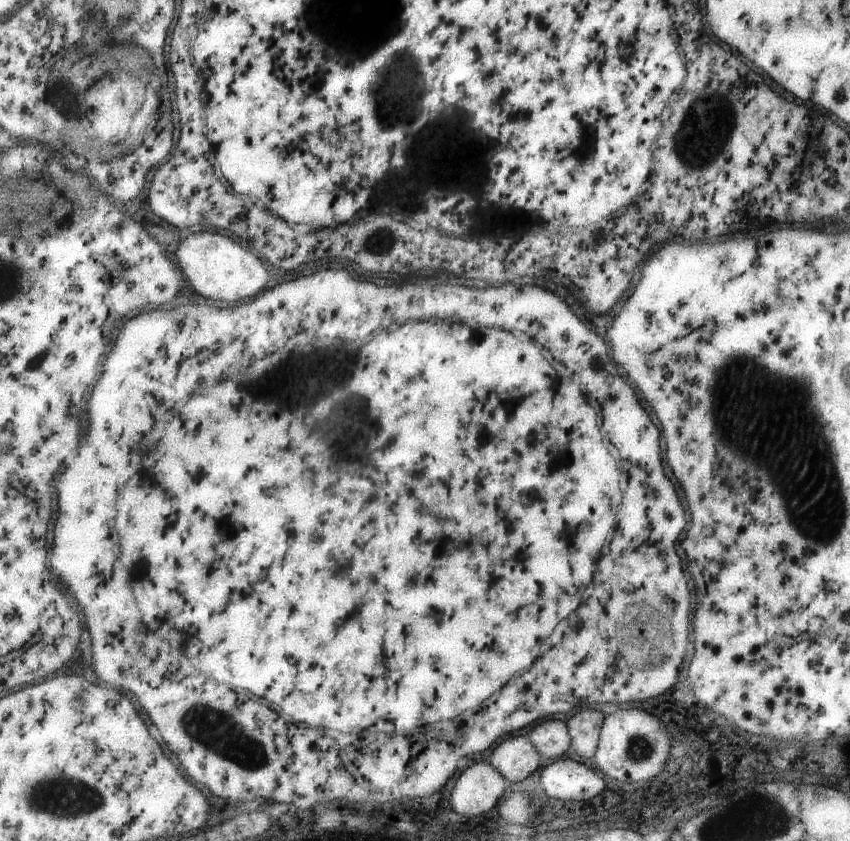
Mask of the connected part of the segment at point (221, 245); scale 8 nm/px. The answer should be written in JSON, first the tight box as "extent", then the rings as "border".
{"extent":[178,232,270,302],"border":[[[204,232],[196,234],[182,242],[178,250],[180,266],[186,270],[188,278],[192,280],[192,286],[208,296],[208,298],[220,298],[226,302],[242,302],[244,298],[258,296],[270,282],[270,270],[262,258],[258,258],[252,250],[242,248],[240,242],[236,242],[230,236]]]}

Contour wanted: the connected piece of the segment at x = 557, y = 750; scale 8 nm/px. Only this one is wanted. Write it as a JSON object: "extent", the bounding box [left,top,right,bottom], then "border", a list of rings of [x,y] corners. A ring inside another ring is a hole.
{"extent":[529,720,574,759],"border":[[[562,720],[542,722],[540,726],[534,728],[529,737],[538,746],[544,759],[562,758],[572,750],[572,745],[574,746],[570,724]]]}

